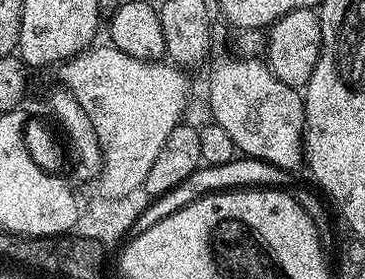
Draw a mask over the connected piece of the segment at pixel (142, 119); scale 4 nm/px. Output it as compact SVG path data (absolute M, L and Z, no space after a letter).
M91 46L85 52L78 52L65 61L66 84L69 92L78 92L80 106L86 107L91 119L98 130L114 130L114 138L132 138L132 142L140 142L142 146L142 162L156 162L156 154L160 154L160 146L168 140L168 134L176 125L183 123L187 100L182 97L182 88L154 88L154 66L150 66L150 60L132 58L132 54L124 54L113 46L98 48Z

